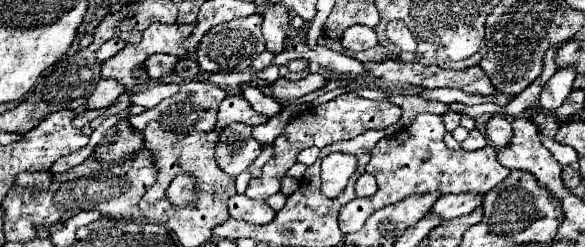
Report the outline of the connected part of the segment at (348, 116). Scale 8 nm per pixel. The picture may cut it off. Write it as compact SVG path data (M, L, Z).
M347 92L341 94L321 106L315 106L311 110L301 112L291 124L285 126L285 130L275 138L275 154L273 158L263 166L263 174L261 178L251 178L249 186L247 186L247 196L253 200L267 200L269 196L277 194L281 190L281 178L285 176L285 172L297 162L297 154L303 148L309 146L317 146L323 148L327 144L339 142L339 140L351 140L355 136L359 136L365 130L383 130L395 122L399 122L403 110L393 104L393 102L373 102L373 100L365 100L361 96L357 96L355 92Z

